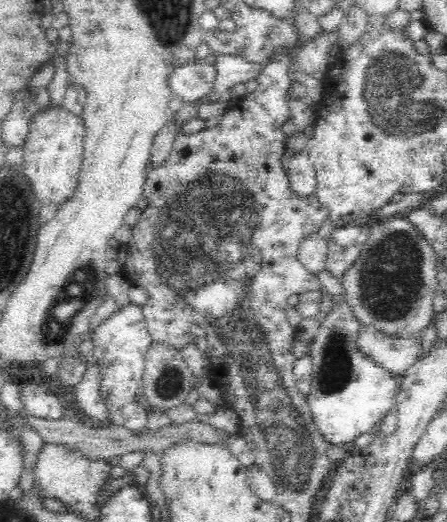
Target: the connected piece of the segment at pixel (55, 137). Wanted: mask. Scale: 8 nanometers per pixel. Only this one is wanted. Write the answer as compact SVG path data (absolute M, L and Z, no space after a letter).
M49 105L39 108L28 119L28 132L23 149L23 174L31 183L37 199L51 203L64 202L75 189L78 171L83 161L83 140L86 127L82 116L61 106Z

